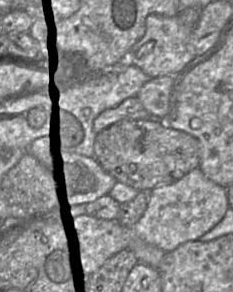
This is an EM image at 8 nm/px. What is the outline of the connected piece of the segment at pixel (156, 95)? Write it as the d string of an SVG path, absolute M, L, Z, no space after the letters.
M166 75L150 79L139 91L139 98L148 112L164 118L170 112L170 99L175 76Z

